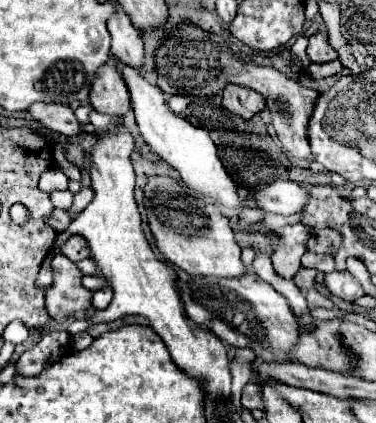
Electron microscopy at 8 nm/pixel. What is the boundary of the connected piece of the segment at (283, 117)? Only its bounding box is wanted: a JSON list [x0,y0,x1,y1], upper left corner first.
[153,18,319,158]

